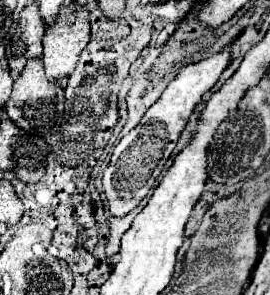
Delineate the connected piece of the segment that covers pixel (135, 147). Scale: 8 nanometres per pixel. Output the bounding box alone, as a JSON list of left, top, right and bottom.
[103,43,231,215]

